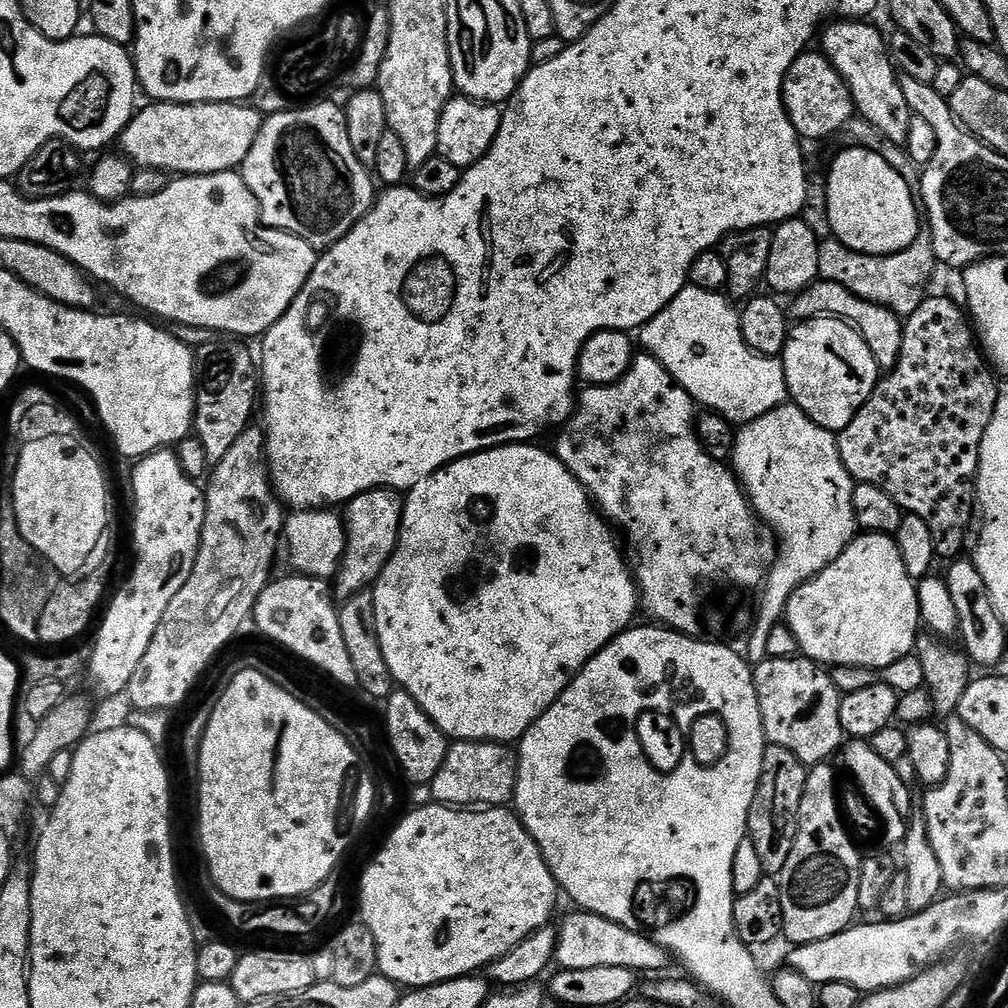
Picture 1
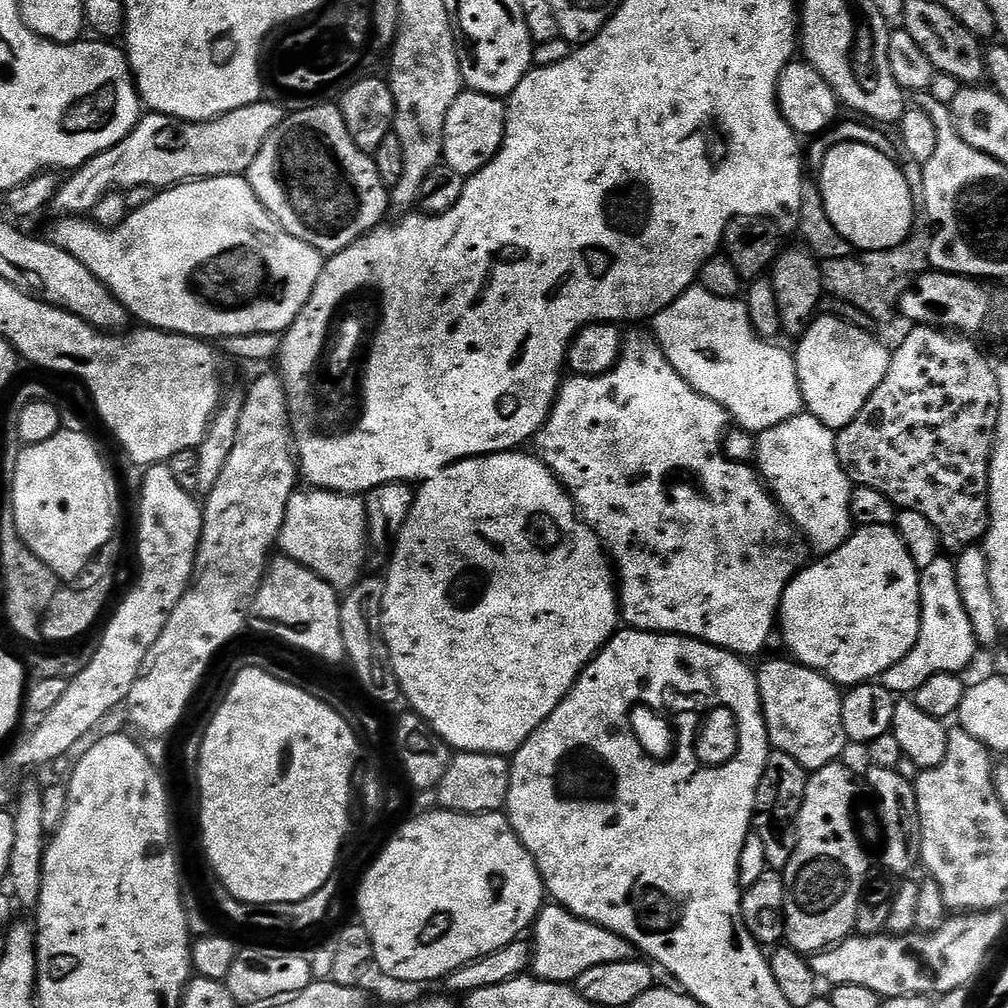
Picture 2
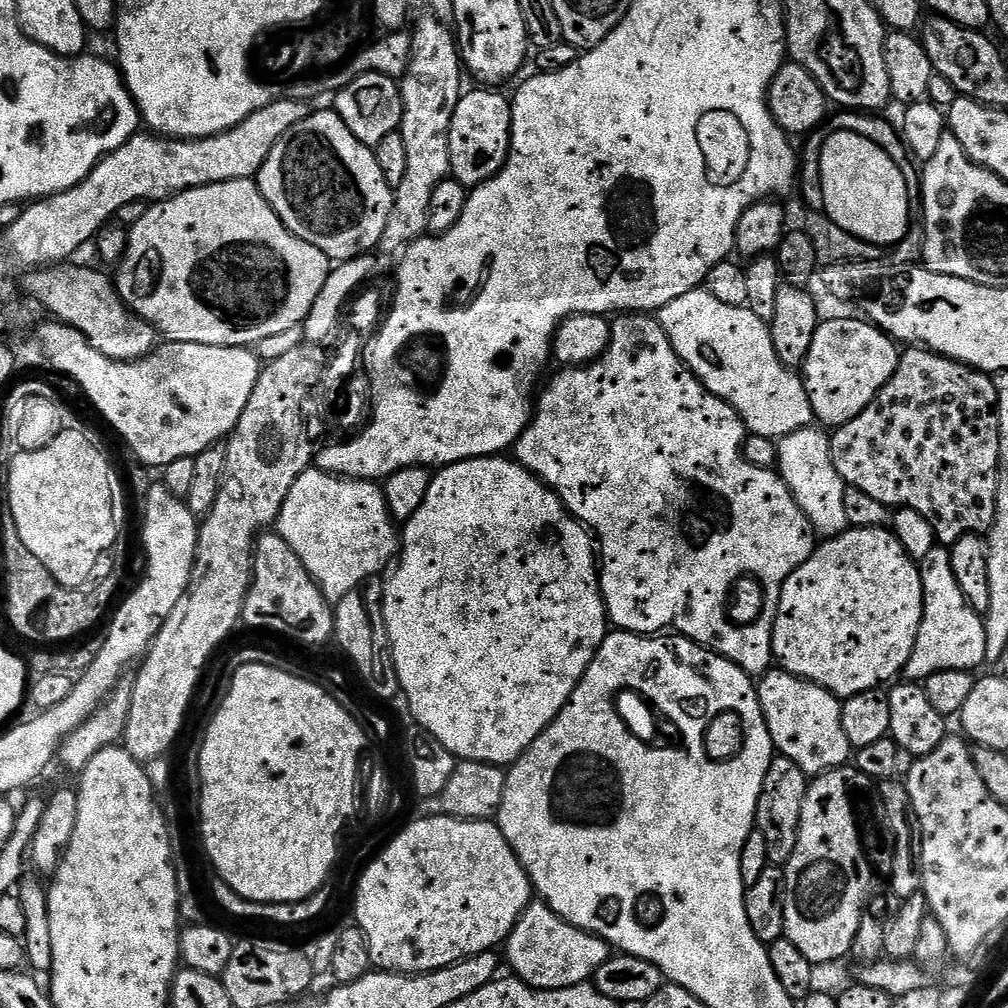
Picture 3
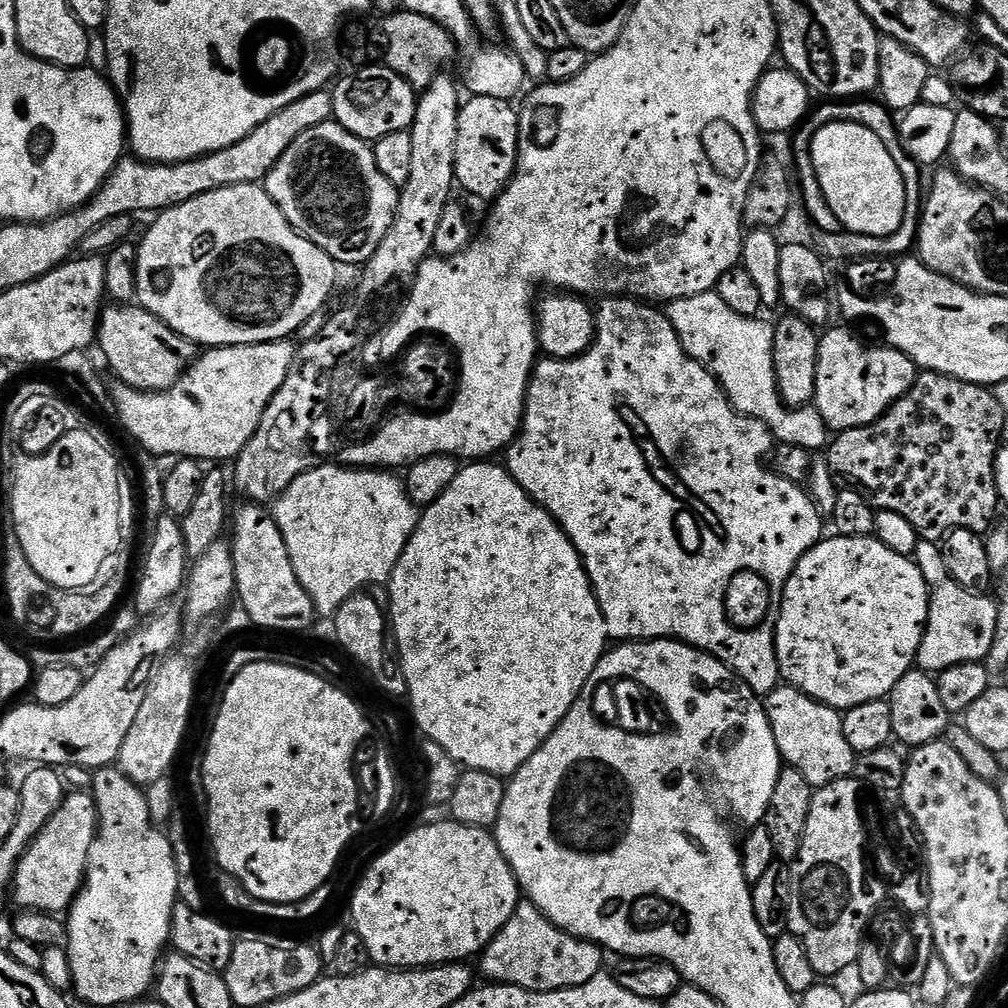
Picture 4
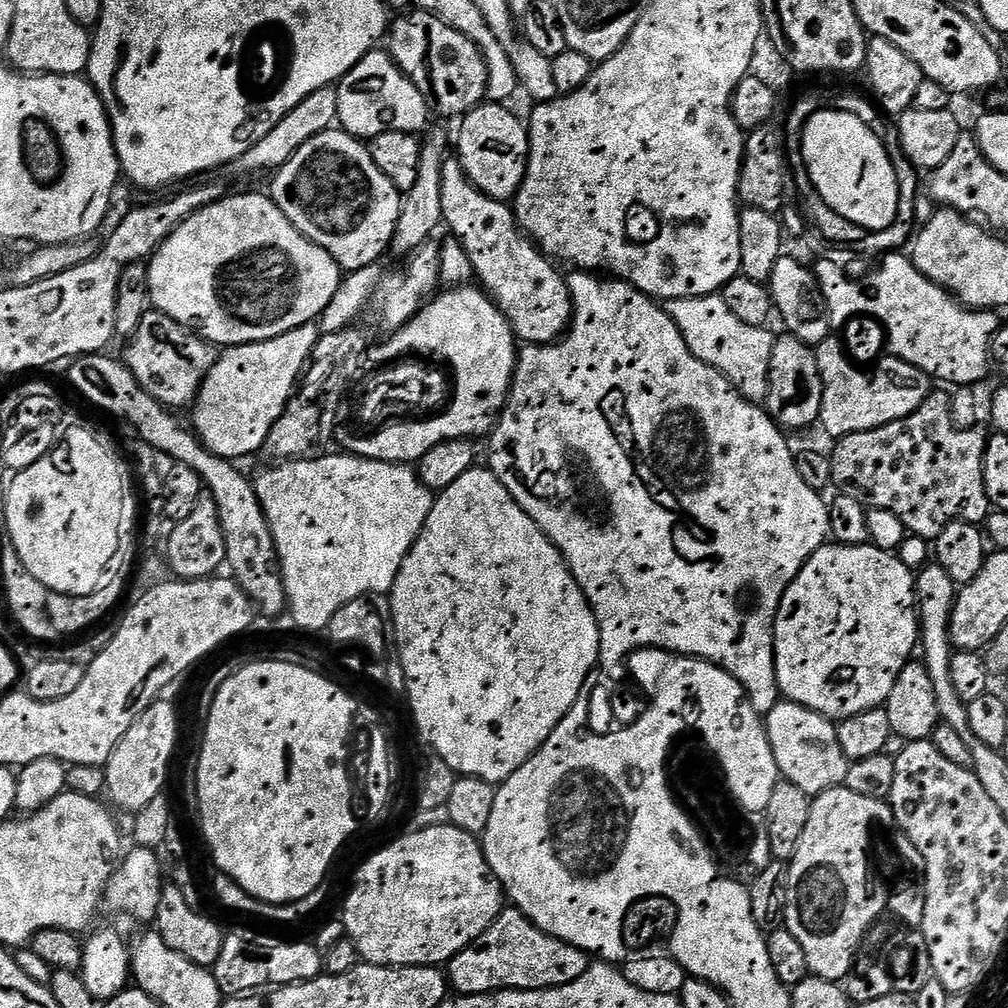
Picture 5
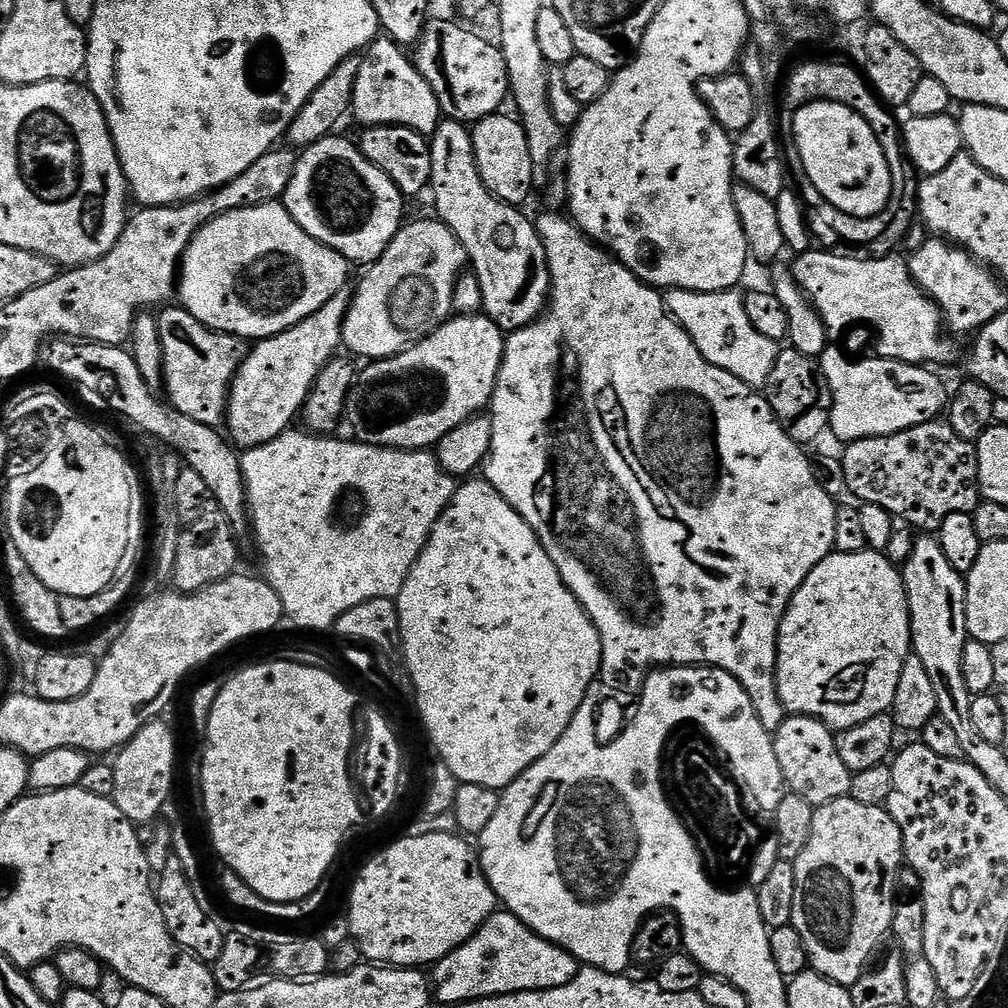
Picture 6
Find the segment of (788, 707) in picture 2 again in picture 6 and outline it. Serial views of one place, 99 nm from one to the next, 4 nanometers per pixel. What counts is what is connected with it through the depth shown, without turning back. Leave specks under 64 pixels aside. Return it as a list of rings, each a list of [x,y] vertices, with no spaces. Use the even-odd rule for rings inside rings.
[[[785,715],[782,726],[774,733],[774,750],[778,754],[778,766],[782,766],[782,778],[788,792],[806,798],[806,802],[814,806],[841,800],[851,793],[854,773],[848,769],[846,762],[842,762],[842,757],[838,755],[833,729],[826,727],[821,720],[815,720],[813,716]]]

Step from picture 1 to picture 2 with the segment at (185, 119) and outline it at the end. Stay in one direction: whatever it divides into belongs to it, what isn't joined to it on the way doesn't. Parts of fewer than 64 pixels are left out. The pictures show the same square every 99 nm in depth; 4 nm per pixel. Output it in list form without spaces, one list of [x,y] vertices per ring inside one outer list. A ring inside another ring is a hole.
[[[261,98],[250,106],[242,106],[242,110],[230,110],[230,114],[206,122],[179,120],[173,116],[164,116],[161,112],[149,111],[141,115],[140,120],[130,130],[130,134],[122,138],[122,142],[90,158],[69,175],[72,176],[69,180],[65,179],[61,183],[58,194],[52,199],[51,211],[56,211],[57,217],[60,218],[84,218],[94,210],[94,206],[98,206],[98,202],[102,202],[102,198],[109,192],[140,186],[163,190],[175,188],[177,184],[186,184],[190,180],[208,180],[212,176],[244,176],[254,162],[254,158],[258,158],[258,150],[266,146],[266,138],[270,138],[270,134],[278,130],[285,115],[285,109],[267,98]]]

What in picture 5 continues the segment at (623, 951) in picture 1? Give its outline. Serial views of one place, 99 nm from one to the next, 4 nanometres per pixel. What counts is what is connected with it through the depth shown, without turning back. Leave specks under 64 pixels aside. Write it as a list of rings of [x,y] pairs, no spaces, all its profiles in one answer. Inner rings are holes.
[[[508,906],[469,948],[448,961],[446,975],[451,987],[461,996],[487,992],[529,992],[566,986],[582,978],[589,963],[588,953],[546,934],[519,908]]]

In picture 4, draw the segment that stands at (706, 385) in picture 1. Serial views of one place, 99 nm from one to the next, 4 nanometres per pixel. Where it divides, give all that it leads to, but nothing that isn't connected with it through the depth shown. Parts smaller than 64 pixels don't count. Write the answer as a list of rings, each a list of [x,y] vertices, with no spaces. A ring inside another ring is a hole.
[[[715,290],[671,301],[666,315],[688,357],[698,361],[711,376],[716,377],[728,401],[738,412],[751,420],[760,420],[781,444],[806,448],[812,454],[816,454],[819,448],[820,451],[827,449],[830,429],[822,414],[812,406],[790,409],[778,394],[772,353],[774,327],[771,323],[767,324],[764,318],[734,314]]]

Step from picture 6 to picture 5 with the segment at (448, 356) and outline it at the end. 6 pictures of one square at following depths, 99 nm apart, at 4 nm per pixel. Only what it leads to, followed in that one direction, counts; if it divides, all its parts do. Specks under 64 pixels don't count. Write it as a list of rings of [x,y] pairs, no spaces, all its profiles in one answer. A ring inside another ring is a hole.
[[[479,287],[450,288],[433,296],[412,319],[412,323],[404,325],[402,335],[408,342],[415,341],[417,338],[440,336],[438,347],[447,356],[452,356],[452,360],[456,360],[456,372],[460,372],[460,396],[456,396],[456,408],[452,408],[452,412],[448,412],[444,420],[436,420],[436,424],[408,424],[408,428],[388,428],[381,432],[364,434],[361,440],[353,442],[350,448],[351,455],[361,456],[367,460],[412,466],[442,442],[472,440],[477,438],[476,436],[487,437],[495,428],[497,420],[500,419],[500,413],[504,411],[504,405],[508,402],[508,391],[512,388],[512,375],[516,373],[518,355],[518,337],[501,312],[500,305]]]

